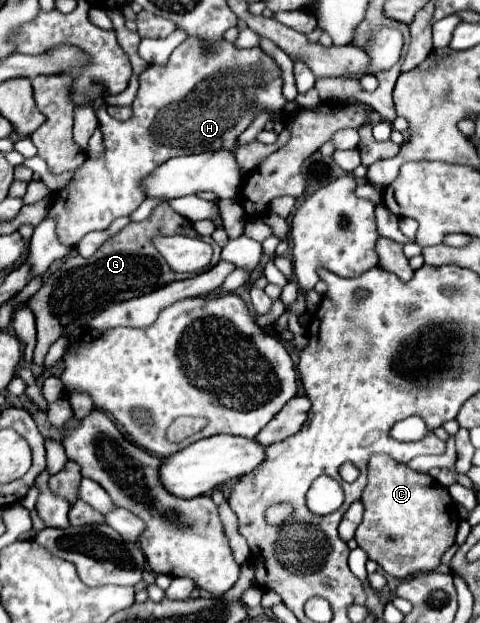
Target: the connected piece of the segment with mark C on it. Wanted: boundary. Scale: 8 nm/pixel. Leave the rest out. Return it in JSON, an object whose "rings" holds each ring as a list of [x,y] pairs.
{"rings":[[[374,455],[368,463],[368,485],[362,503],[366,511],[356,529],[358,547],[396,579],[436,569],[444,551],[454,545],[458,531],[456,507],[450,493],[430,475],[416,473],[386,455]]]}

